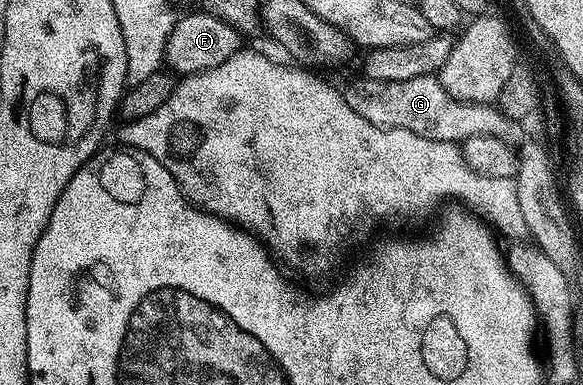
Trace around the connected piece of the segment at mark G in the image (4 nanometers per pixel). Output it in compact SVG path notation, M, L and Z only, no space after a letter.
M435 75L404 81L358 80L342 90L343 98L349 107L353 107L353 111L357 111L357 115L361 115L361 119L382 129L404 129L425 139L461 143L478 133L503 139L513 128L512 122L494 104L478 105L472 101L459 101L445 91Z

